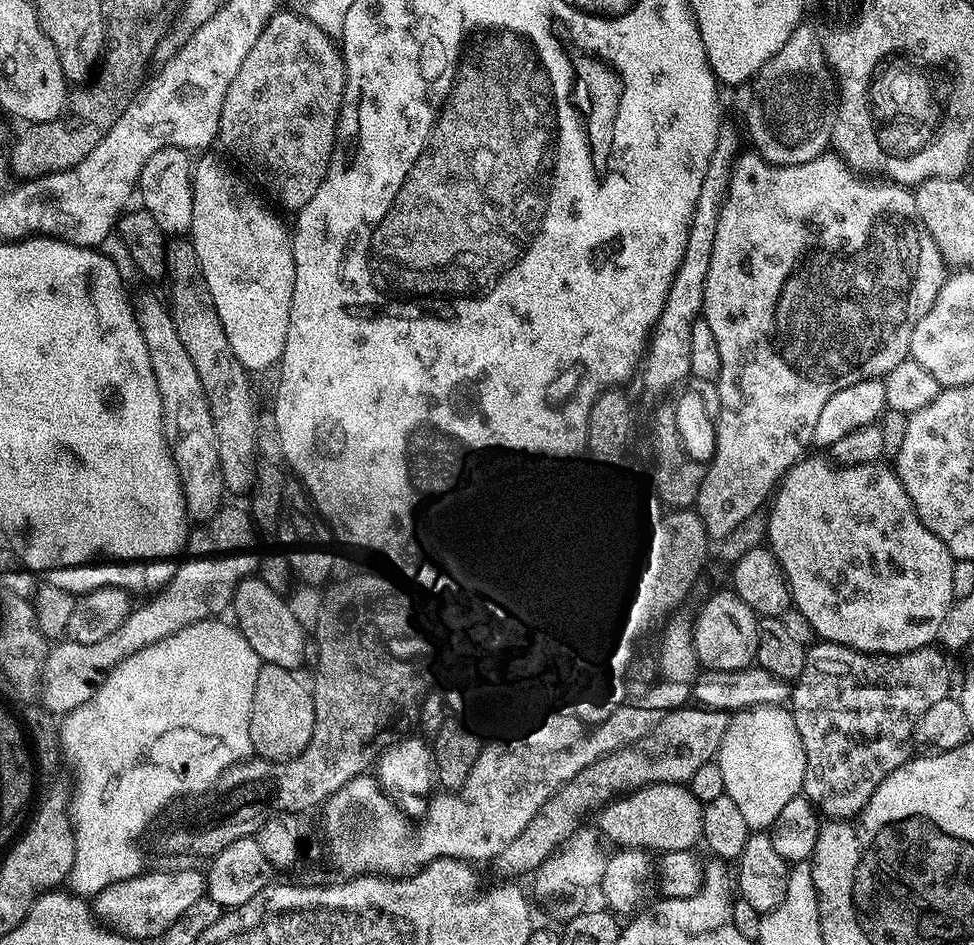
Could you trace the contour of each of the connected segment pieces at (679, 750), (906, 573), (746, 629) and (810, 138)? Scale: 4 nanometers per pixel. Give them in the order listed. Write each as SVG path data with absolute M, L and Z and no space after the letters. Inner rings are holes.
M691 707L676 708L673 712L665 711L661 715L659 722L641 740L629 744L627 748L620 748L617 752L612 752L609 756L604 756L600 760L594 761L590 766L583 768L576 775L576 779L571 780L569 784L562 785L543 804L540 808L540 813L530 822L530 826L526 826L526 830L522 830L522 834L518 838L514 838L514 842L510 842L510 846L506 846L506 850L502 850L502 854L496 857L494 861L495 867L500 867L504 872L517 872L518 875L526 875L527 877L535 872L539 864L557 849L557 845L563 843L564 840L568 840L573 834L578 827L578 820L572 817L575 812L580 812L583 808L599 809L613 798L619 797L629 790L645 788L647 784L687 785L694 778L694 774L698 774L698 769L701 766L711 764L717 759L720 743L726 734L730 719L729 713L726 712L716 712L713 708Z
M805 455L797 460L796 465L784 475L770 500L772 513L766 516L766 544L780 563L784 578L788 581L788 591L792 593L792 604L810 622L813 633L821 641L841 644L855 652L897 656L903 652L913 652L919 648L929 647L939 637L940 627L946 618L948 609L954 603L952 595L952 566L954 557L946 550L943 542L918 518L902 482L891 467L883 468L883 463L845 464L837 466L827 455Z
M735 591L716 592L694 616L692 625L692 646L696 657L705 669L714 672L733 672L753 667L758 644L758 617L756 611Z
M802 22L786 46L764 63L751 81L748 132L755 151L771 164L801 164L825 155L832 144L838 107L838 76L828 63L819 33Z

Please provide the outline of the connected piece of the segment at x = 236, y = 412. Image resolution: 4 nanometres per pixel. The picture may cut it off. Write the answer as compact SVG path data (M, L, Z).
M172 238L164 245L164 271L163 275L168 276L168 300L166 299L166 307L170 318L174 324L174 330L178 334L178 342L182 342L182 346L186 346L186 354L190 354L190 362L194 362L194 370L198 370L198 378L202 378L202 390L206 390L208 395L208 404L212 408L212 417L214 418L214 426L216 427L216 445L218 446L218 458L220 459L220 473L224 479L224 487L229 493L232 492L245 492L245 494L251 493L252 485L256 483L256 466L258 463L257 457L252 455L256 452L256 408L252 405L252 384L250 379L250 373L248 369L242 367L238 362L238 358L234 354L234 350L230 350L230 342L226 338L226 334L222 330L222 322L218 318L218 314L214 310L214 302L210 298L210 290L206 286L206 278L202 274L200 269L200 263L198 262L198 254L194 250L191 239L188 238Z

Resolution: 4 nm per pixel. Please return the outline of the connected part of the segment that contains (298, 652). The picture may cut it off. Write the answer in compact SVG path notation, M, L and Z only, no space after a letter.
M249 578L236 588L230 608L233 613L236 611L235 627L240 629L246 642L254 646L254 654L258 654L263 663L296 670L304 660L304 628L284 599L281 593L270 590L266 582Z

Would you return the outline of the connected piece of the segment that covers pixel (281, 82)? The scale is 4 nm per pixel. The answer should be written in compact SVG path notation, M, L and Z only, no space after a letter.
M291 10L273 11L258 40L250 46L246 62L242 62L238 74L234 74L234 82L230 82L230 90L226 90L216 139L219 147L224 147L260 183L259 191L273 205L281 204L292 214L299 212L328 176L332 154L338 147L336 126L340 123L347 77L344 53L337 41Z

